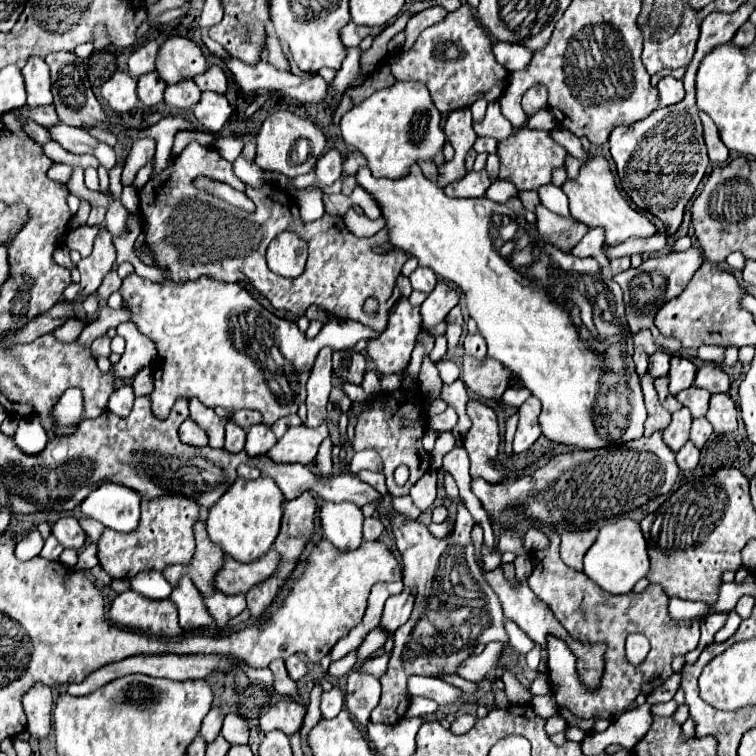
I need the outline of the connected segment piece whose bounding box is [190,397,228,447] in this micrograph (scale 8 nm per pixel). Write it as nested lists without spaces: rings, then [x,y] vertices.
[[[194,397],[190,399],[190,419],[196,421],[210,437],[208,445],[212,447],[222,447],[224,445],[224,425],[228,423],[226,417],[218,417],[214,413],[214,409],[208,409],[204,405],[200,405],[200,401],[196,401]]]

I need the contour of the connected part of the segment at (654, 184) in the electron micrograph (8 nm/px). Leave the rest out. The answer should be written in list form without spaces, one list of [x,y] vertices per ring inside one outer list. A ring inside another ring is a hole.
[[[744,3],[740,5],[738,11],[730,15],[710,13],[702,21],[698,47],[684,75],[686,97],[672,107],[660,107],[652,111],[646,119],[626,127],[626,131],[624,127],[616,127],[610,135],[610,153],[616,163],[622,189],[640,209],[656,215],[666,225],[668,235],[672,235],[680,227],[684,207],[692,199],[708,167],[706,143],[702,137],[702,123],[700,123],[698,105],[696,105],[696,69],[700,61],[710,53],[710,49],[728,43],[736,35],[736,31],[748,21],[752,11],[754,7],[750,3]]]

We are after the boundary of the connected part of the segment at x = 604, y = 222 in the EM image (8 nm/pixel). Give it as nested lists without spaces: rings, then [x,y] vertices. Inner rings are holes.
[[[592,157],[586,165],[580,167],[580,175],[576,179],[566,179],[562,191],[570,199],[570,213],[574,219],[588,227],[604,227],[606,243],[618,245],[630,237],[652,237],[656,235],[656,225],[640,211],[632,209],[628,201],[616,187],[616,181],[610,173],[610,165],[604,157]]]

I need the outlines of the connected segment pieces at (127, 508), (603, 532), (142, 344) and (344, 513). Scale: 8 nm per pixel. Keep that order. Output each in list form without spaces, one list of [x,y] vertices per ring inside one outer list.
[[[104,483],[100,489],[90,493],[80,505],[86,517],[92,517],[106,527],[114,519],[116,531],[132,531],[140,519],[140,493],[132,493],[126,485]]]
[[[618,519],[612,525],[604,525],[598,533],[596,543],[588,549],[584,557],[584,573],[608,593],[628,593],[632,587],[648,575],[650,559],[642,529],[632,519]]]
[[[132,321],[120,323],[116,331],[120,337],[126,339],[126,351],[122,359],[116,365],[112,365],[112,371],[116,381],[124,381],[124,379],[132,379],[142,367],[150,367],[154,363],[156,345],[148,337],[144,337],[140,329],[132,325]]]
[[[324,503],[320,509],[324,537],[342,553],[358,549],[362,543],[364,513],[352,503]]]

